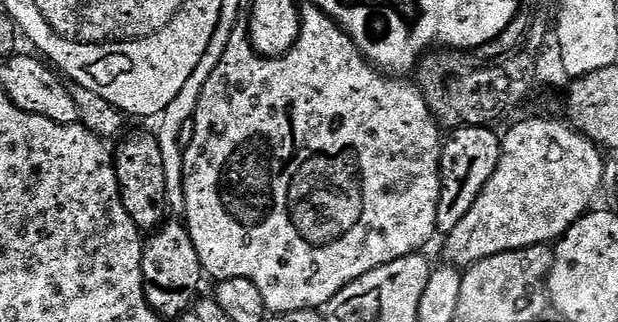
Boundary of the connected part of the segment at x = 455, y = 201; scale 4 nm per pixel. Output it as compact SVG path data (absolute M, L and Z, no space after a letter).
M463 127L453 130L450 142L445 142L440 153L440 176L442 189L438 192L438 227L437 232L448 235L472 211L480 191L492 179L502 156L499 134L494 134L490 127Z

